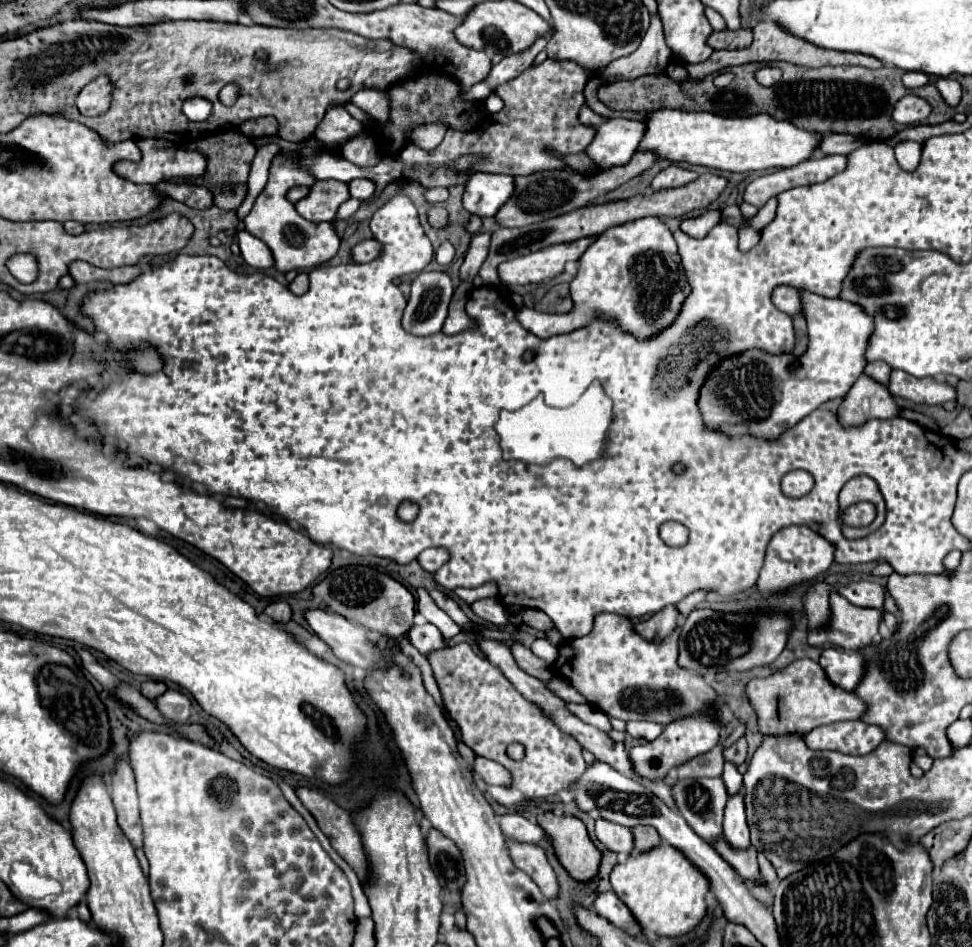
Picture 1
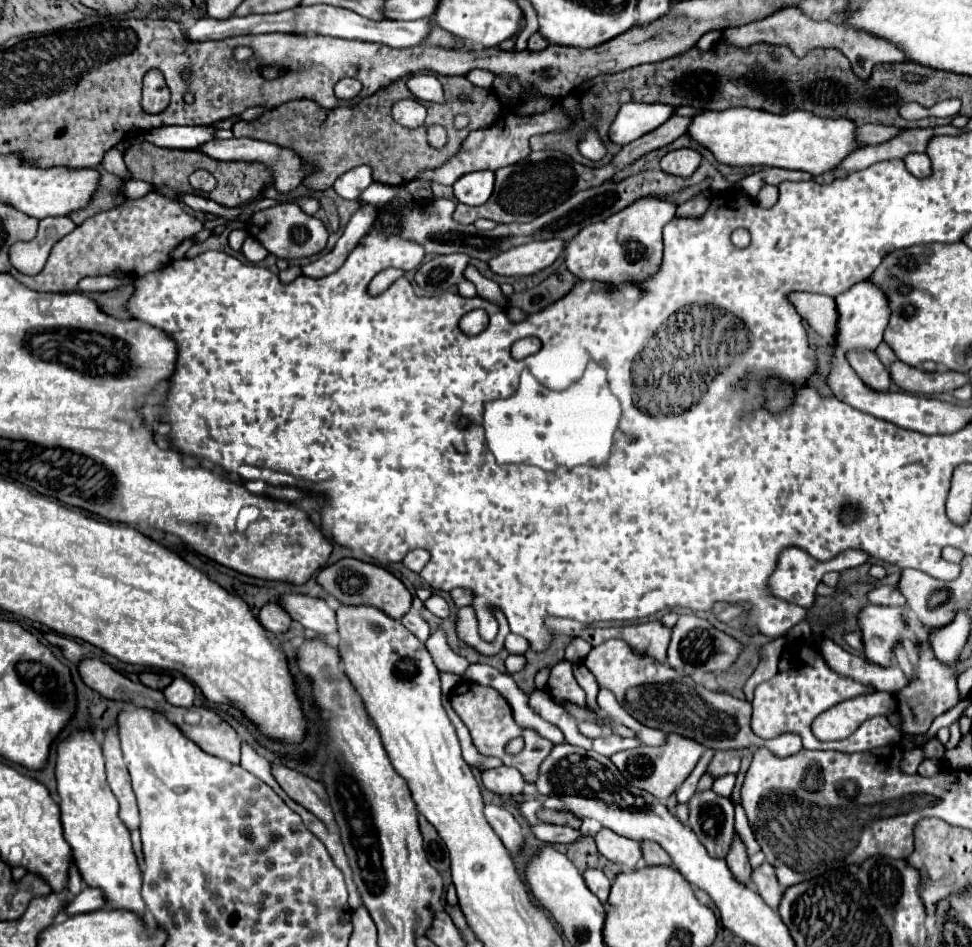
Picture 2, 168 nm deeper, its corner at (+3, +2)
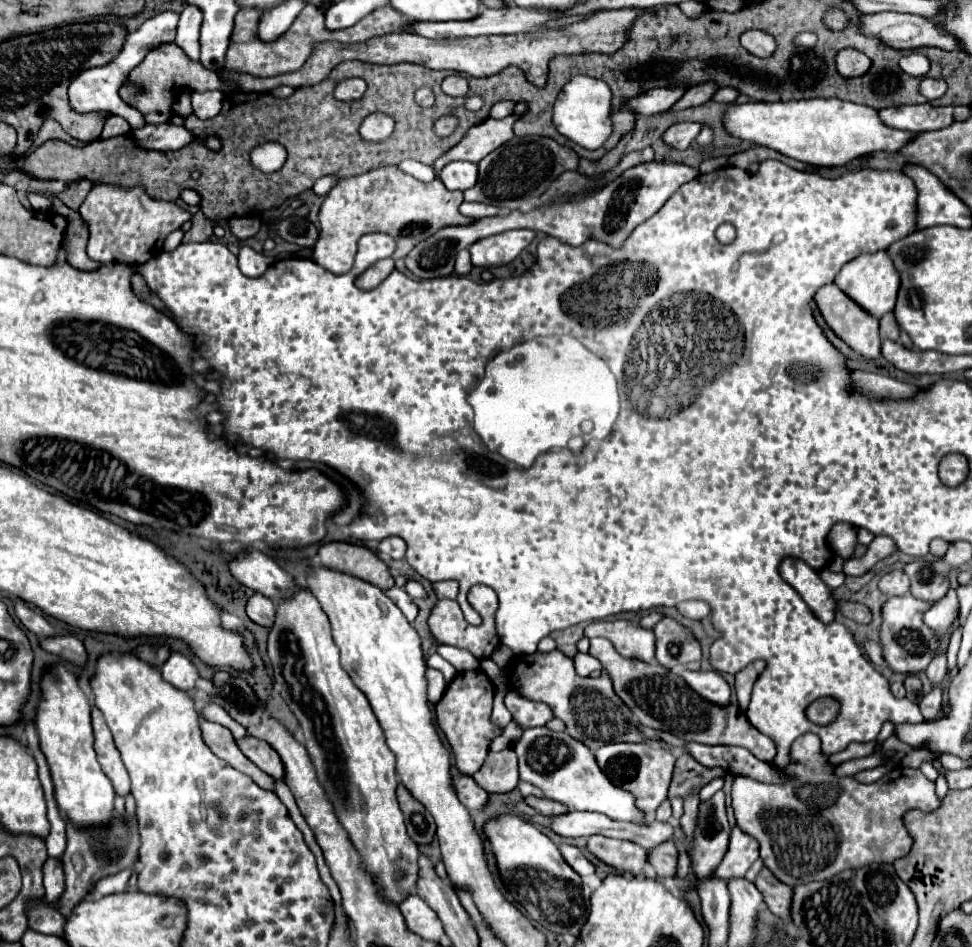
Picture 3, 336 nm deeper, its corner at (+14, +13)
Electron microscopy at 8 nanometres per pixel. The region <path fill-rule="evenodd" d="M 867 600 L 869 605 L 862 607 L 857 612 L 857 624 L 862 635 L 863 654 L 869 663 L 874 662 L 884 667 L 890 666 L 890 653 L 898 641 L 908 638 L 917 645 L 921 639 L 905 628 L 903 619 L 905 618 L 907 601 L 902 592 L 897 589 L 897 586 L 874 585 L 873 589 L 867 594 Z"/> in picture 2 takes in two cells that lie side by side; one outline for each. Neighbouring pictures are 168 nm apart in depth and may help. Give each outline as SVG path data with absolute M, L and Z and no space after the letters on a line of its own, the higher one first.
M874 585L873 589L867 594L867 600L869 604L892 607L906 606L907 602L897 586L889 585Z
M866 605L857 612L857 624L862 635L863 654L869 663L890 666L890 653L903 638L911 639L917 645L921 640L905 628L906 606Z

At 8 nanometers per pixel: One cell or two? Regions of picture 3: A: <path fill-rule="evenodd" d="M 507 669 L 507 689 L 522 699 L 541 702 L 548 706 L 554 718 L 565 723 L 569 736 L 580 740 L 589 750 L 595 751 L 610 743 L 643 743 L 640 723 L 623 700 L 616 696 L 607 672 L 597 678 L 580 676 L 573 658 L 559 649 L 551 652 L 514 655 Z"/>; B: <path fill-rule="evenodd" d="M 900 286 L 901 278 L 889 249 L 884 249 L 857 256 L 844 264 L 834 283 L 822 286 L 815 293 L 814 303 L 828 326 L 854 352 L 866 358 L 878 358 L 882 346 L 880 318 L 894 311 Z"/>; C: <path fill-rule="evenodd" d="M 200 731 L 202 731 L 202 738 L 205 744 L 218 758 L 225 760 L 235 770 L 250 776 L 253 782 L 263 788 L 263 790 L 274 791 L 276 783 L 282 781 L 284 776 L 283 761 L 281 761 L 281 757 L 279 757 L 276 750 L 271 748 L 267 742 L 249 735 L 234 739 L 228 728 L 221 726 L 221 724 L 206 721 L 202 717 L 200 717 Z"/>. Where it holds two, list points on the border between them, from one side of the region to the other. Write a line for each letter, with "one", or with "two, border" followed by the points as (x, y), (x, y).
A: one
B: two, border (833, 283), (869, 314), (879, 319)
C: two, border (234, 739), (238, 749), (276, 782)

